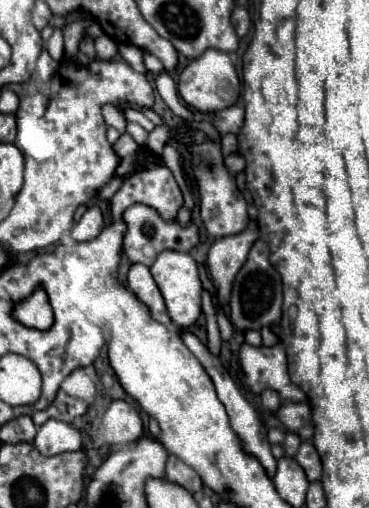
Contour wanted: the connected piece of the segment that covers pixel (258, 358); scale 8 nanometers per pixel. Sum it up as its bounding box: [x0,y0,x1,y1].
[240,340,306,402]

